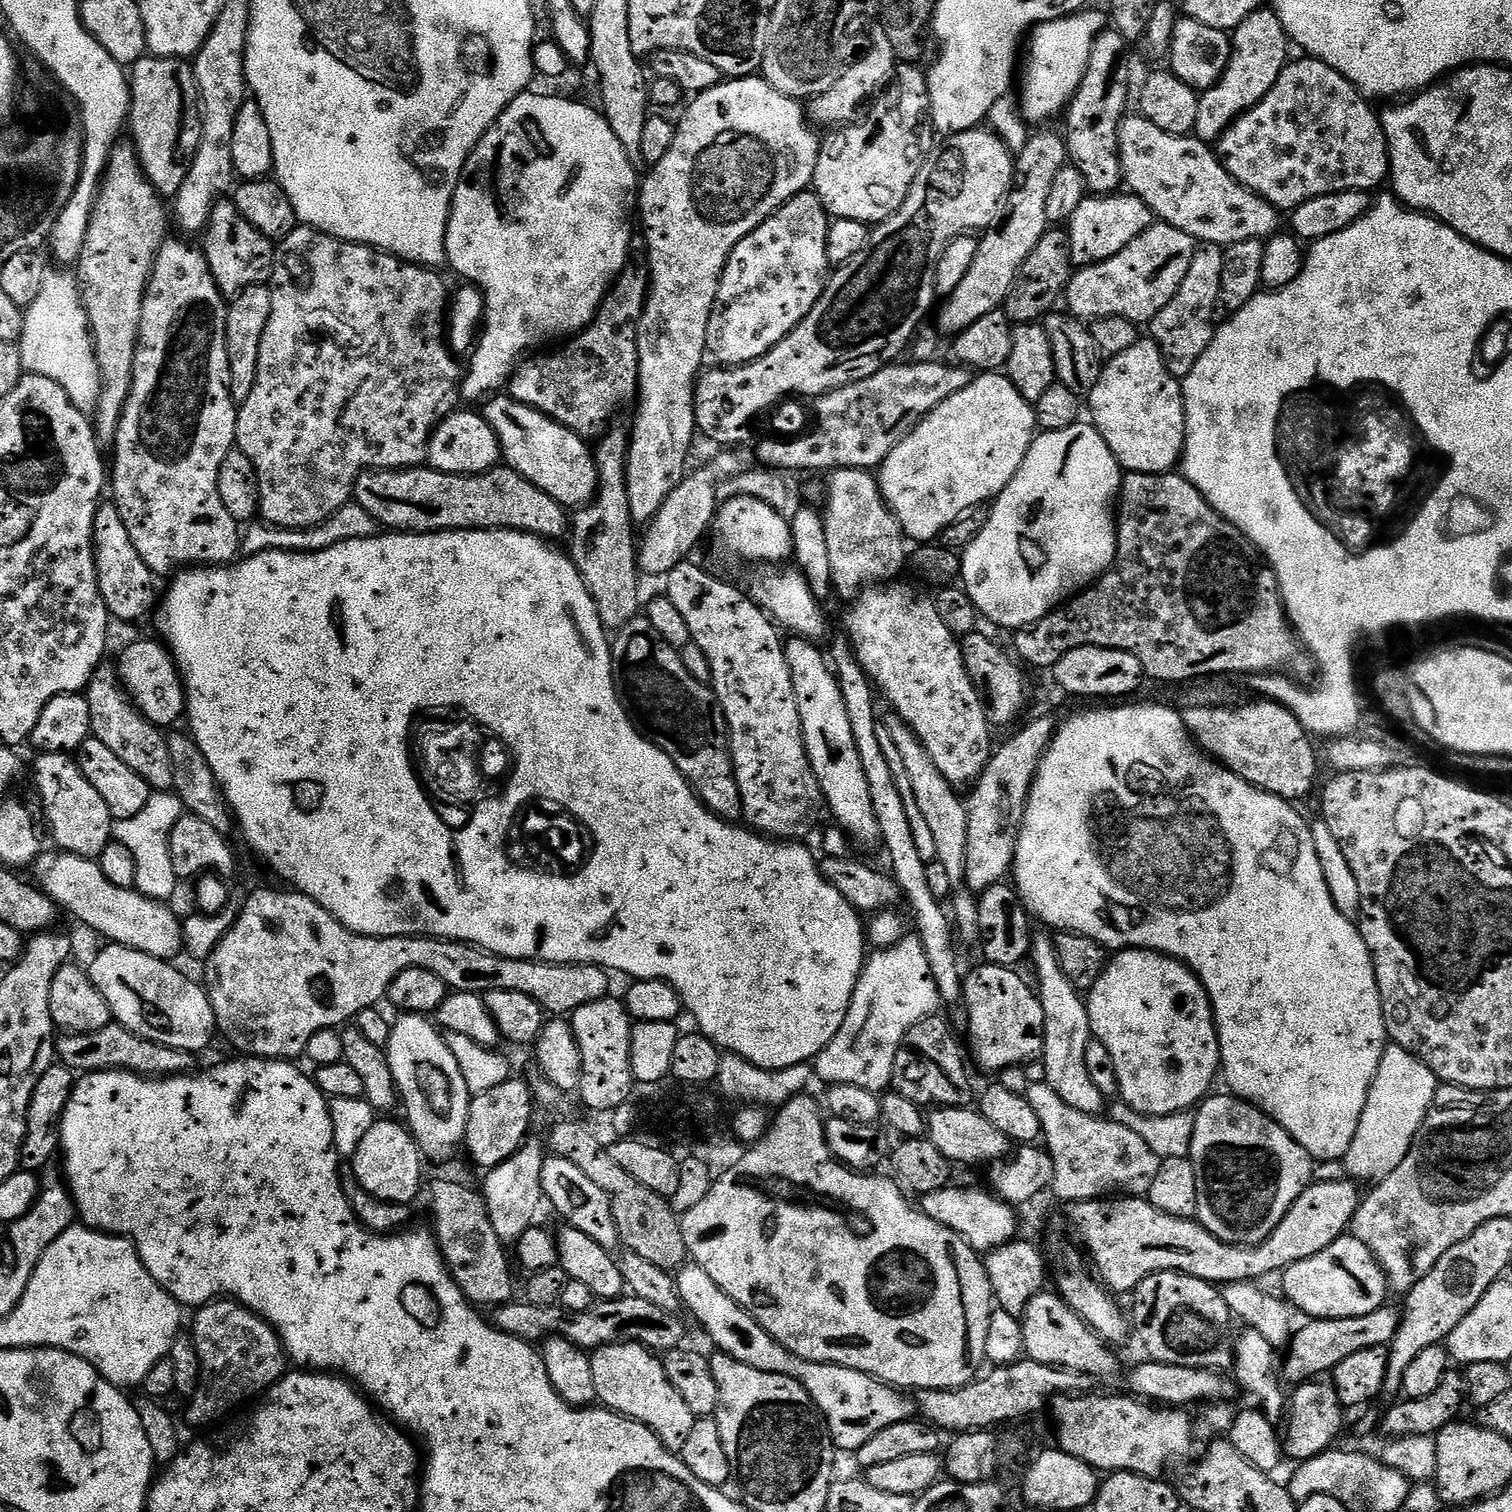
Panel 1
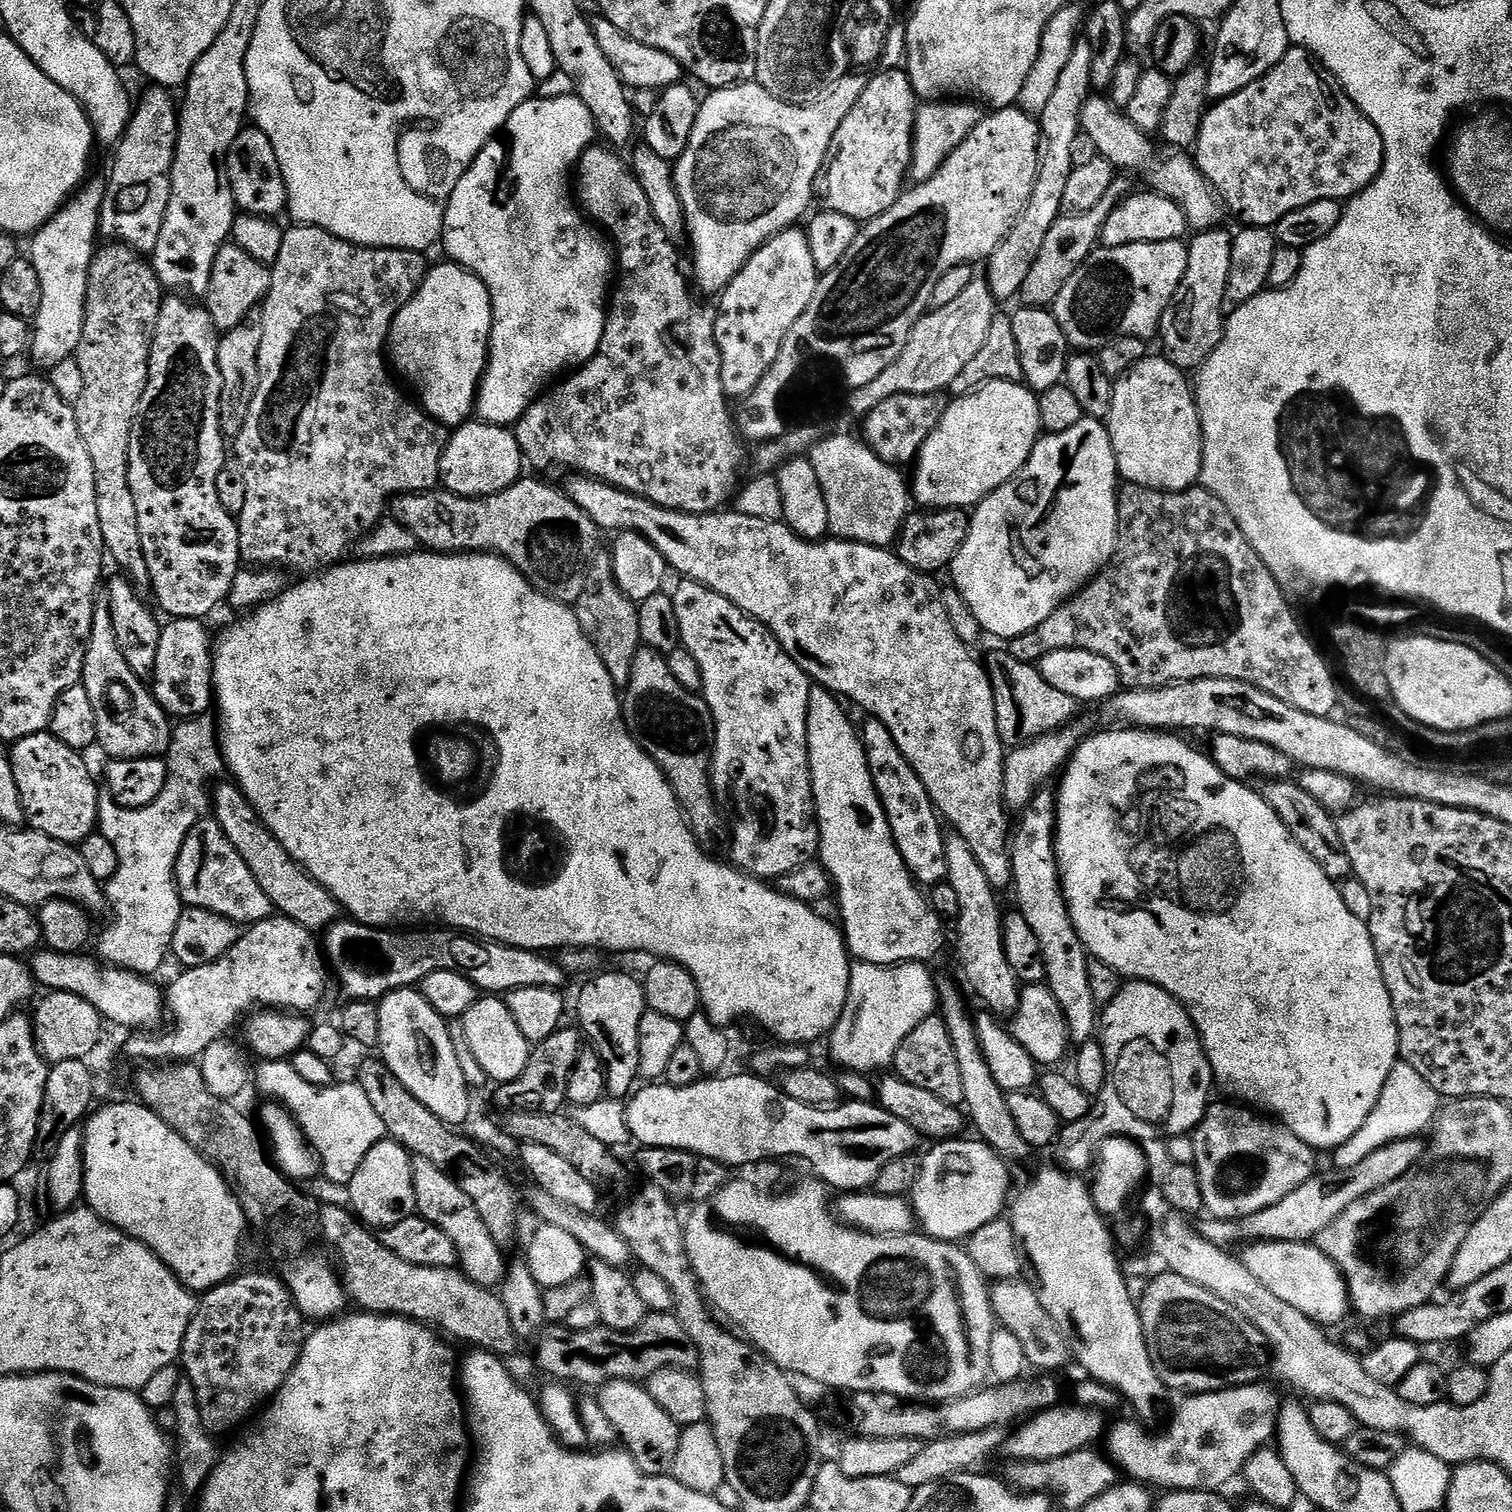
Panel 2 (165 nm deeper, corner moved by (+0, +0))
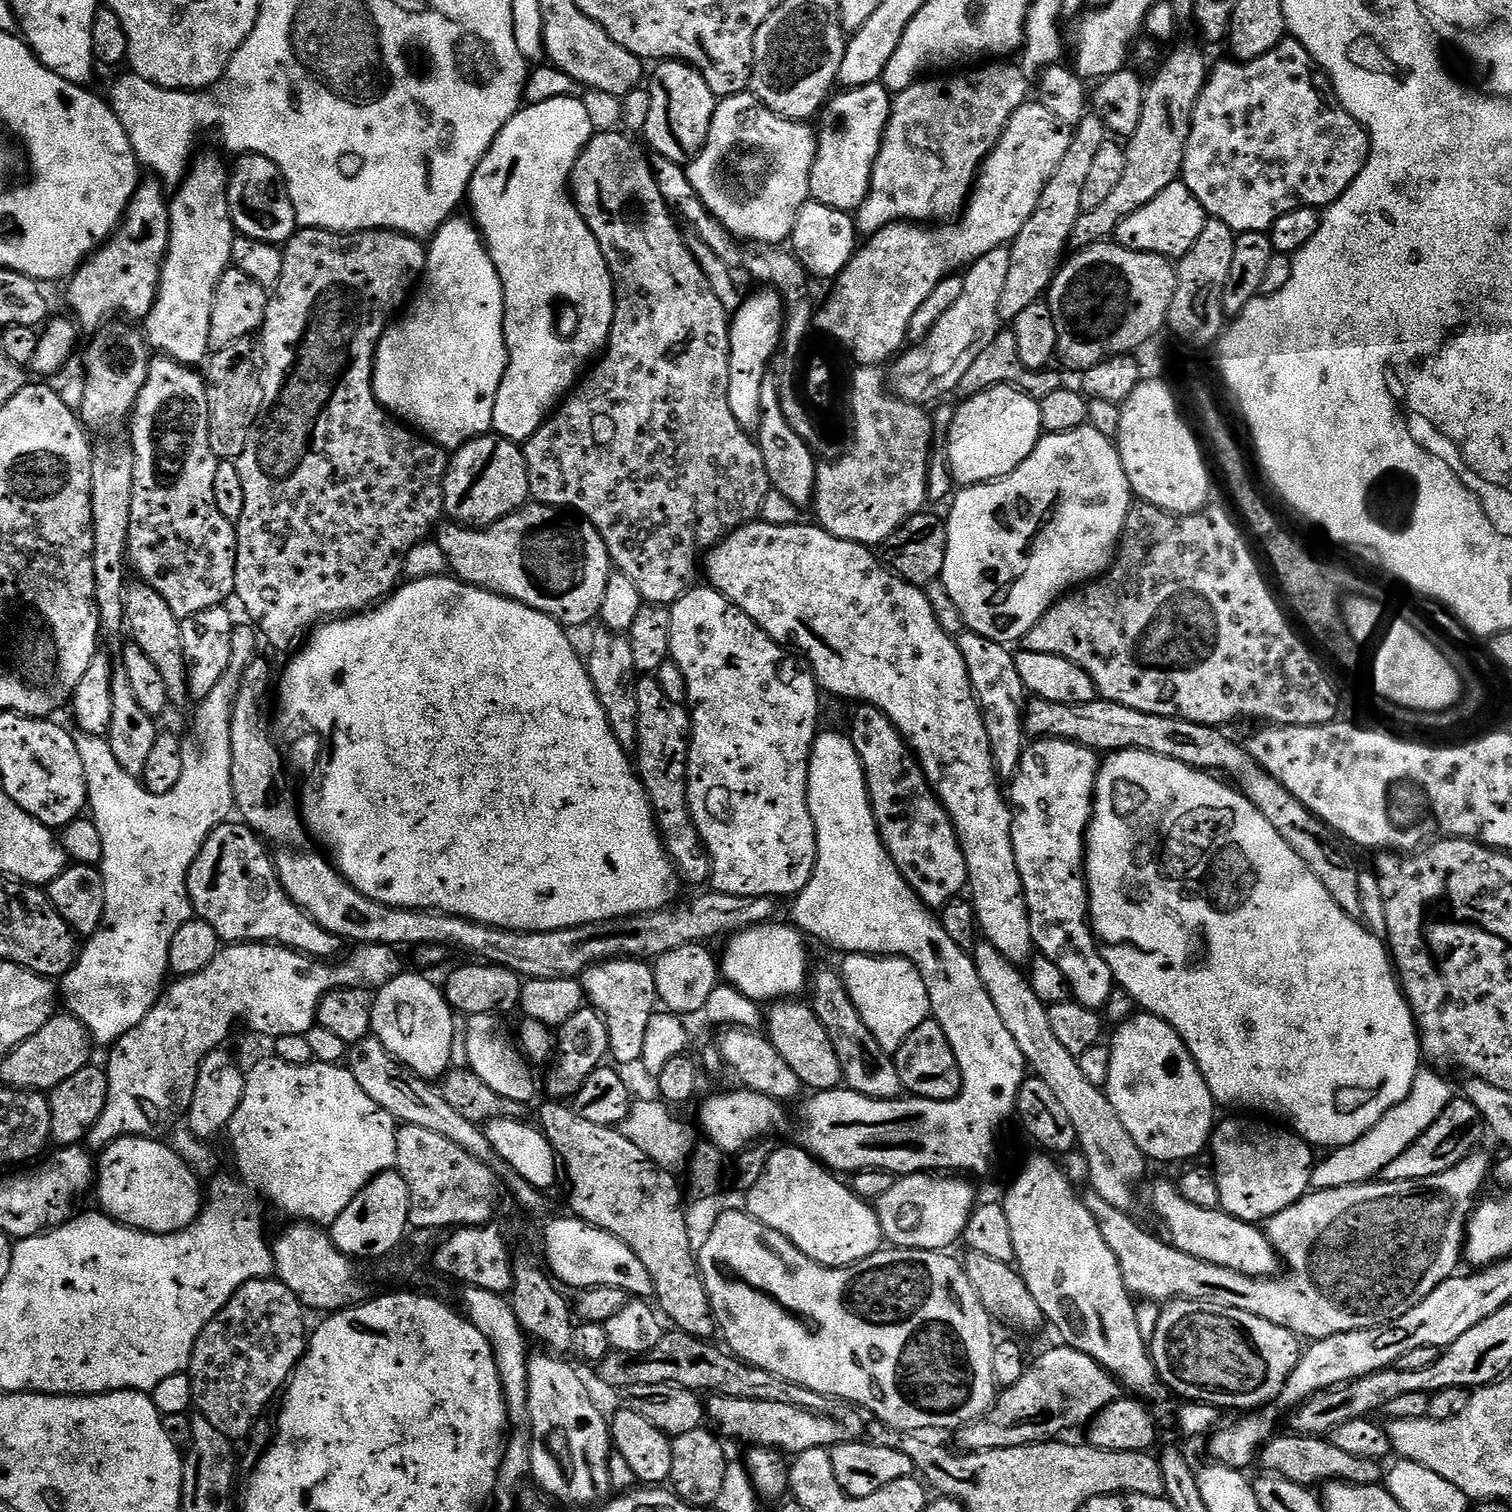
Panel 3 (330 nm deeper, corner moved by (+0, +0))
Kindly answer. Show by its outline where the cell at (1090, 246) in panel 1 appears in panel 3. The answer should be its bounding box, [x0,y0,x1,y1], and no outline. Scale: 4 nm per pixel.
[1115,182,1210,258]

